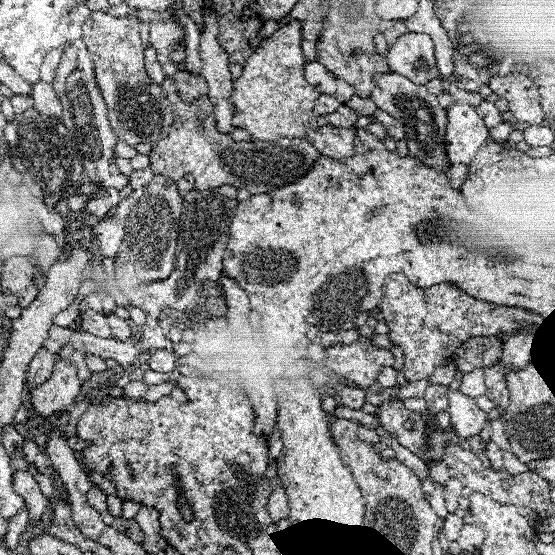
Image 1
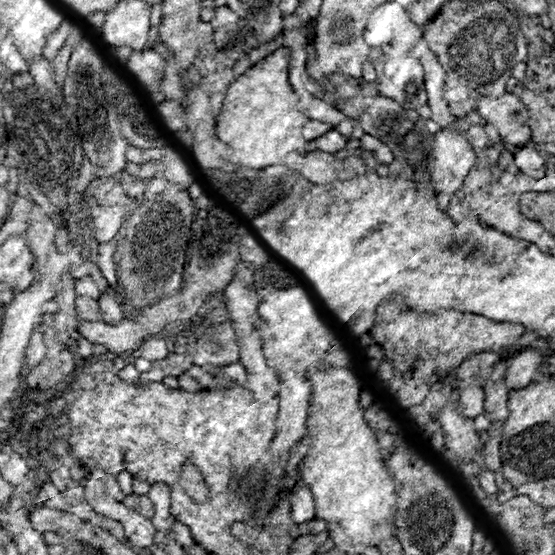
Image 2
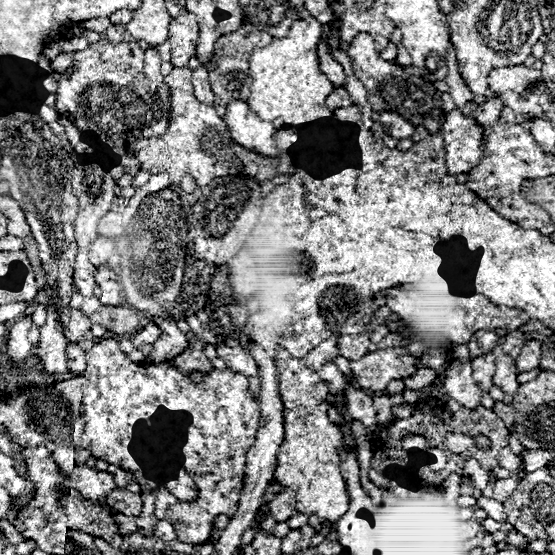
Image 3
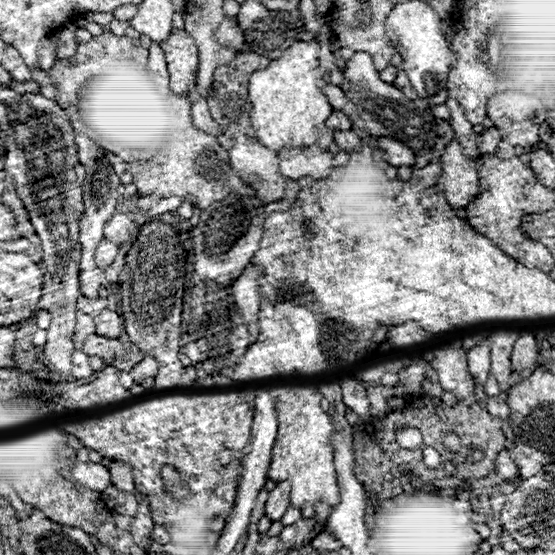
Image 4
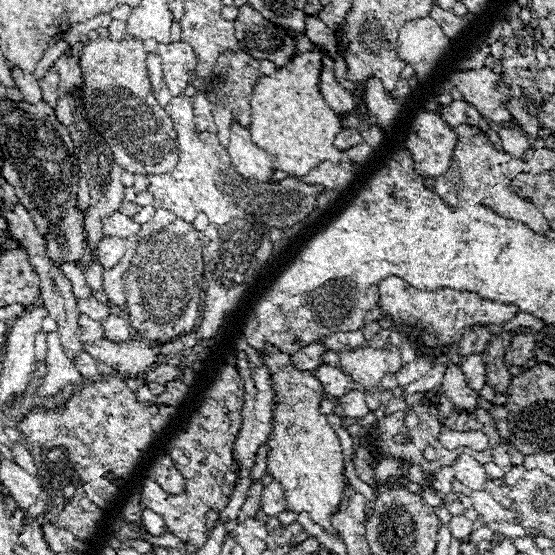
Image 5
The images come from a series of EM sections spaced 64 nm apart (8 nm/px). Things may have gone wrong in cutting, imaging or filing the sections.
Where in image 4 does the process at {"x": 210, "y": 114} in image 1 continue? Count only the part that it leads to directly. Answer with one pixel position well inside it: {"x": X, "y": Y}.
{"x": 192, "y": 163}

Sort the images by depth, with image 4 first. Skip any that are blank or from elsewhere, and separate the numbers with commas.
4, 3, 5, 2, 1

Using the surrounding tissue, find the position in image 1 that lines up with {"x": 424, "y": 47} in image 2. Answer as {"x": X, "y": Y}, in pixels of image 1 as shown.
{"x": 434, "y": 23}

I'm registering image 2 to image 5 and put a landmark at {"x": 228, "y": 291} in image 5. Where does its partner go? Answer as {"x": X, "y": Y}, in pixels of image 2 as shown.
{"x": 212, "y": 260}

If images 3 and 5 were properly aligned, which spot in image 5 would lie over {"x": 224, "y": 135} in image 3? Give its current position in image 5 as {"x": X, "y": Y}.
{"x": 232, "y": 171}

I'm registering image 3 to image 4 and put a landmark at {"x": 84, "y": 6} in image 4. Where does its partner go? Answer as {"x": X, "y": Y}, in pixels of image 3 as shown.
{"x": 80, "y": 14}

